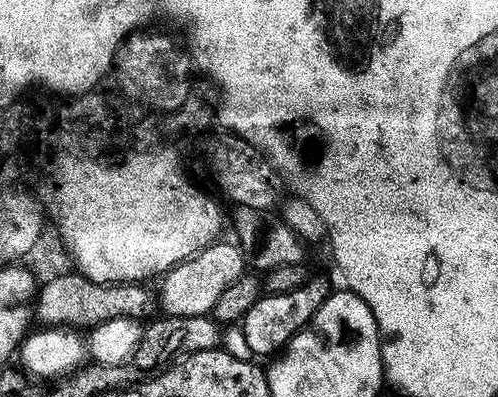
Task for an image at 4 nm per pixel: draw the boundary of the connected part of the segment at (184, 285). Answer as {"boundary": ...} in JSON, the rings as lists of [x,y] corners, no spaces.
{"boundary":[[[215,243],[203,249],[202,252],[190,261],[186,261],[182,265],[177,265],[171,269],[169,273],[161,278],[162,297],[160,293],[160,305],[167,310],[165,311],[172,317],[210,317],[213,314],[216,303],[220,303],[220,295],[224,295],[224,291],[228,291],[228,287],[232,287],[236,282],[241,281],[248,273],[248,262],[246,256],[242,254],[241,248],[237,244],[222,245],[223,243]]]}

